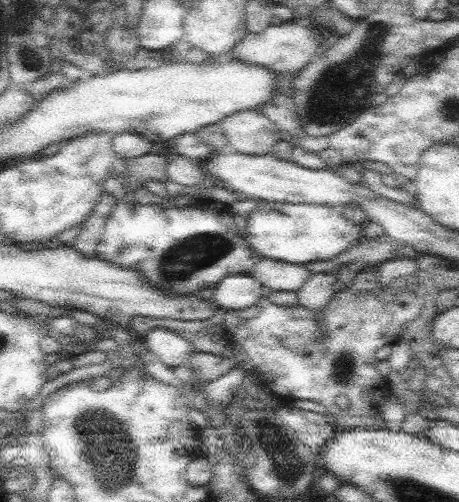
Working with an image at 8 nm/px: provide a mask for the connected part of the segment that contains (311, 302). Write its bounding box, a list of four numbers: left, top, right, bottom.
[298,273,337,314]

